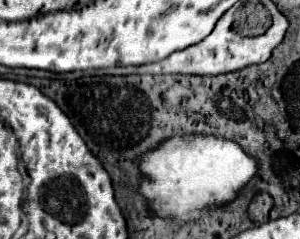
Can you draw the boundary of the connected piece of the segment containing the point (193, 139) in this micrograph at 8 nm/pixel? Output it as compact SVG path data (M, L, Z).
M188 135L174 137L162 147L150 151L142 161L142 173L146 175L142 195L156 215L174 215L180 221L194 221L204 207L232 201L236 191L256 175L256 159L244 153L242 147L230 139Z

